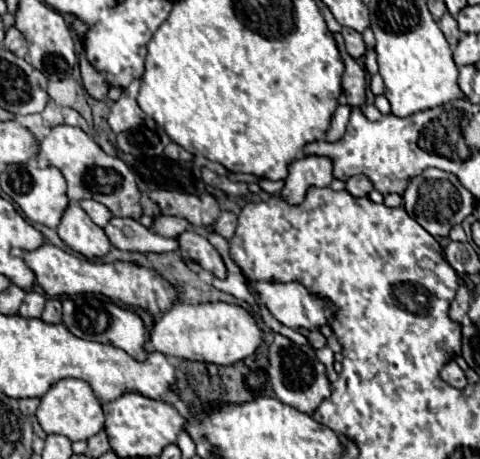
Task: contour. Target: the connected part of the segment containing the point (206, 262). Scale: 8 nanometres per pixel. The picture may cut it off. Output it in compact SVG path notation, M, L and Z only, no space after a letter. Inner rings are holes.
M185 230L177 236L177 242L179 242L179 254L183 260L191 258L195 264L213 272L217 278L227 276L227 270L225 270L225 264L223 264L219 252L209 244L209 240L205 236L201 236L195 230Z

